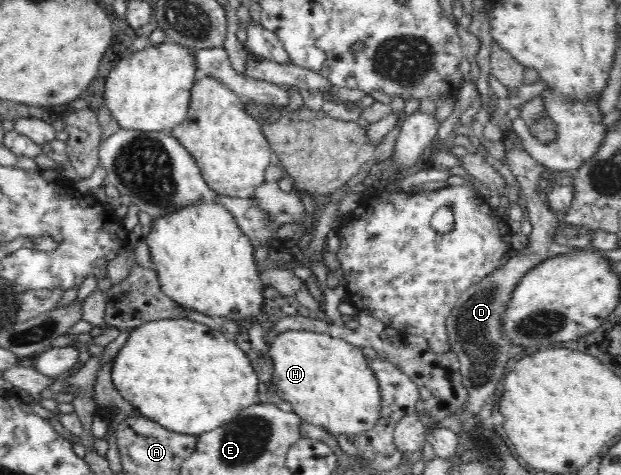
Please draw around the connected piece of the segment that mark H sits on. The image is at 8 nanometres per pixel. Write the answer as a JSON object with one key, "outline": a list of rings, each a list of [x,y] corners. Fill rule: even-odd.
{"outline":[[[284,331],[280,333],[278,337],[270,336],[270,358],[274,362],[274,373],[273,382],[276,385],[276,392],[282,401],[290,402],[293,406],[293,411],[300,416],[302,422],[308,422],[316,426],[320,426],[326,430],[326,432],[332,434],[332,436],[338,437],[339,435],[349,436],[358,435],[363,431],[368,431],[370,428],[375,426],[375,423],[380,417],[380,412],[382,410],[382,396],[380,396],[380,385],[374,372],[368,366],[369,360],[364,356],[361,349],[352,346],[350,343],[346,343],[343,339],[336,337],[331,337],[326,333],[315,333],[314,331]]]}

